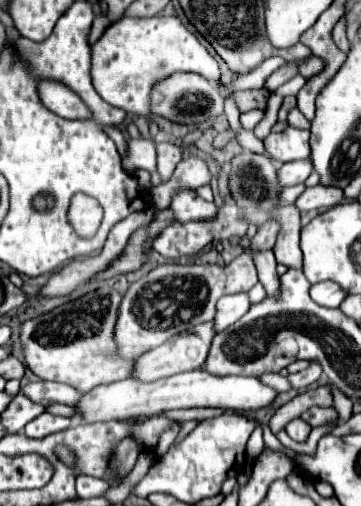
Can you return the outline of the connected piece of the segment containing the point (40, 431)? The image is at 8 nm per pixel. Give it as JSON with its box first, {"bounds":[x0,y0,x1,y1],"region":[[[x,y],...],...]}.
{"bounds":[25,412,73,438],"region":[[[43,412],[39,418],[31,420],[27,426],[25,426],[25,434],[29,438],[45,438],[53,432],[61,432],[61,430],[67,430],[69,426],[73,424],[71,418],[65,418],[65,416],[53,416],[49,412]]]}

